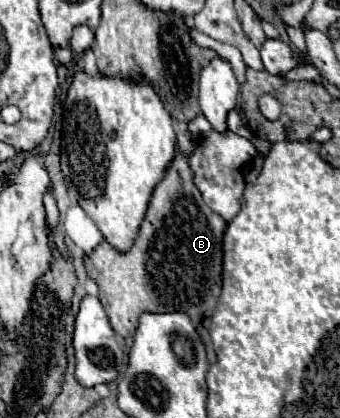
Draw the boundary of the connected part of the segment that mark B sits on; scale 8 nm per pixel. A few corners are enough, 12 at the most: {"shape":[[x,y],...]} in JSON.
{"shape":[[176,152],[136,246],[86,254],[120,336],[142,312],[208,322],[226,220]]}

